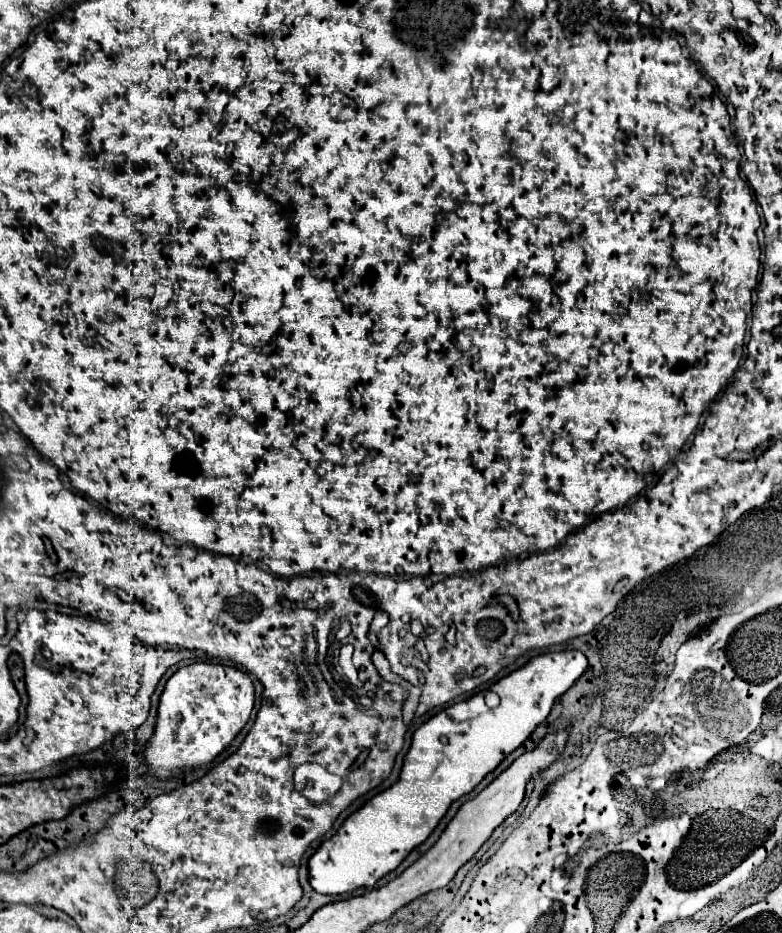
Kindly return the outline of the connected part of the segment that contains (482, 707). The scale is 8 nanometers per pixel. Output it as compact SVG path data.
M581 651L543 653L493 685L493 691L501 697L499 707L489 709L483 693L477 693L423 723L413 733L399 781L351 813L341 829L323 841L311 857L309 881L313 889L327 895L373 889L381 877L397 869L401 861L433 833L455 799L471 793L487 773L547 719L557 697L561 697L585 669L587 659Z

